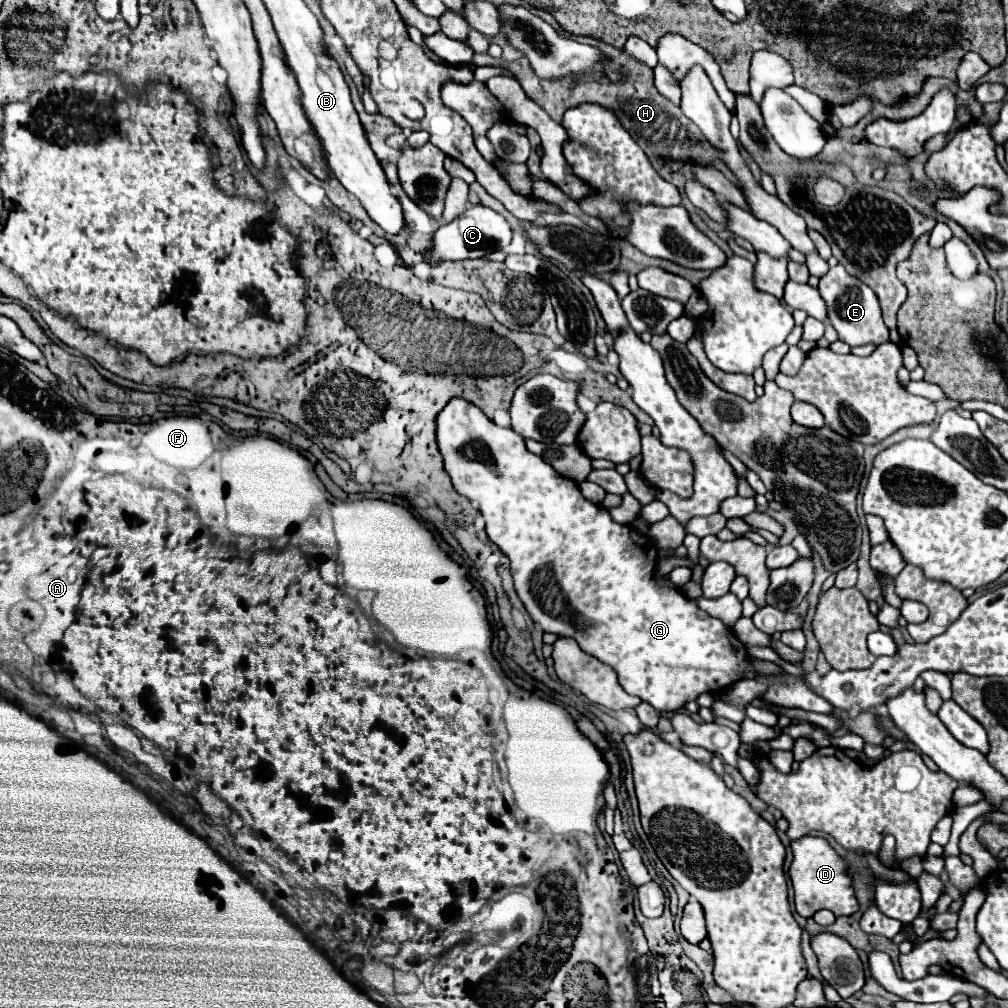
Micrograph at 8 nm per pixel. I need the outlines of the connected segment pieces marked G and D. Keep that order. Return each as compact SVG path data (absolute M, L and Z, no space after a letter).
M452 398L452 402L448 402L448 406L438 414L438 446L440 446L440 452L444 456L444 468L446 472L450 474L452 478L452 484L454 488L466 496L468 500L476 502L480 506L480 512L486 520L486 532L488 532L488 538L510 558L510 564L512 564L512 576L514 576L514 588L516 588L516 594L518 598L522 600L522 604L526 606L530 618L540 624L540 628L544 632L552 632L552 634L558 634L558 636L568 636L568 638L574 638L580 648L586 652L586 654L592 654L594 658L606 662L608 666L612 666L618 674L618 680L622 684L622 688L628 692L628 694L634 694L638 696L642 702L648 702L652 708L656 708L658 712L678 712L680 708L686 706L686 702L692 702L696 700L700 694L704 692L722 692L726 688L730 688L732 684L740 682L740 680L758 680L762 676L774 676L774 680L770 682L768 690L760 696L766 706L772 706L774 712L778 712L780 708L802 708L802 710L812 710L812 712L822 712L822 714L830 714L832 712L832 704L826 702L822 696L818 696L814 690L808 688L808 684L802 680L802 676L792 676L784 670L780 672L774 672L774 674L764 674L764 672L758 672L754 668L754 662L750 658L750 654L746 652L746 646L734 636L732 628L728 624L724 624L720 618L712 618L710 614L706 614L704 610L698 608L698 604L694 600L688 600L680 590L676 592L674 588L670 586L662 586L656 576L654 576L654 570L656 570L656 558L658 558L658 548L652 544L652 540L642 534L638 528L632 528L628 524L618 524L610 518L610 512L600 506L600 504L594 504L590 500L586 500L578 488L576 482L564 478L562 474L558 474L550 464L546 464L540 456L532 454L526 450L526 442L520 434L516 434L512 428L500 428L496 426L492 420L486 418L486 414L470 404L470 402L464 402L460 398Z
M804 836L792 842L794 862L790 866L790 880L794 886L794 902L796 912L804 918L812 918L818 910L826 908L836 916L852 916L858 912L858 900L852 886L852 872L850 864L836 854L836 850L824 840L814 836Z

